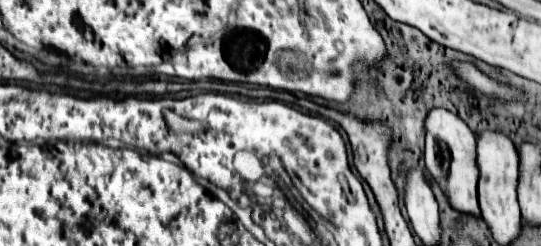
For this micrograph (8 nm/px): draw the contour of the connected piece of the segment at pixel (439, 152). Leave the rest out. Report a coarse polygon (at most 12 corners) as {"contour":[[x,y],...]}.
{"contour":[[426,118],[426,170],[452,210],[480,218],[476,136]]}

